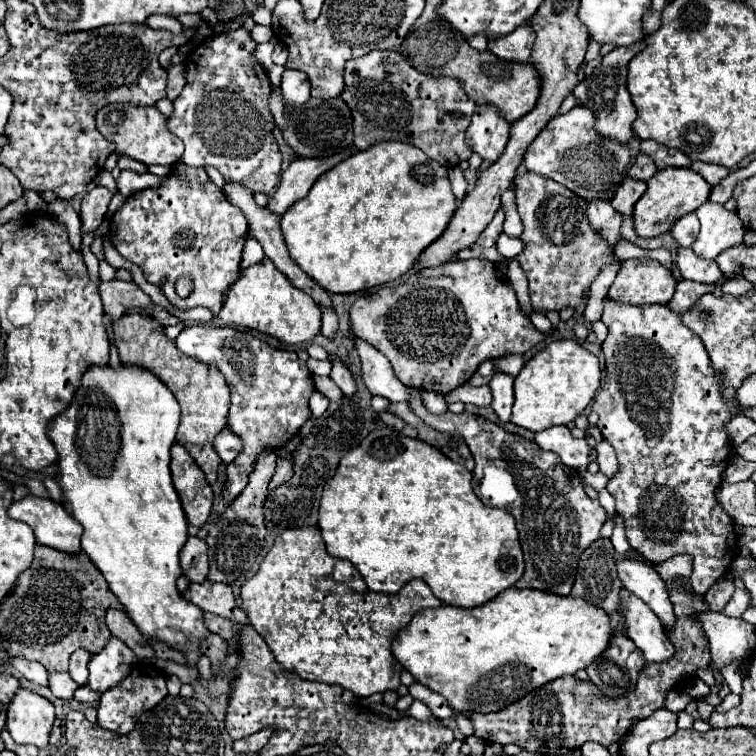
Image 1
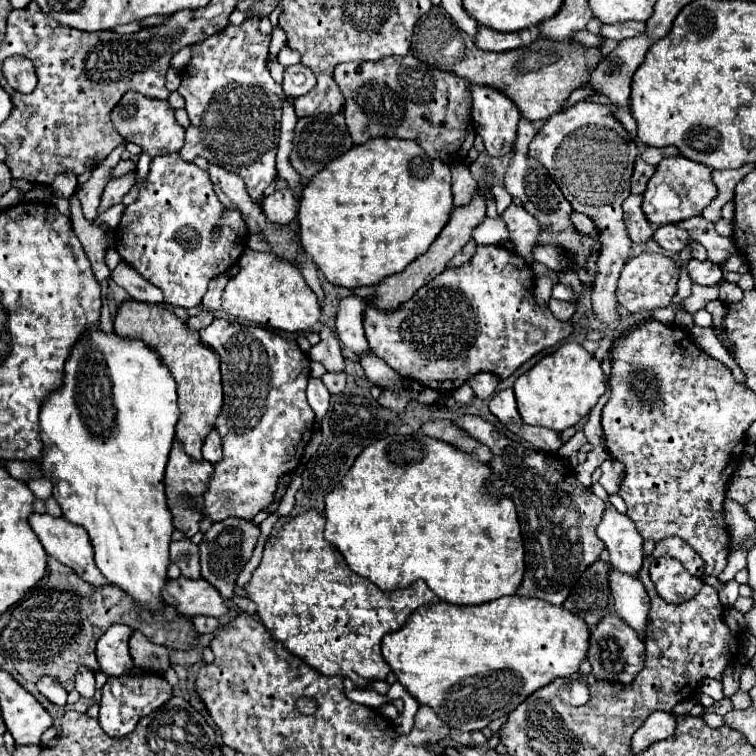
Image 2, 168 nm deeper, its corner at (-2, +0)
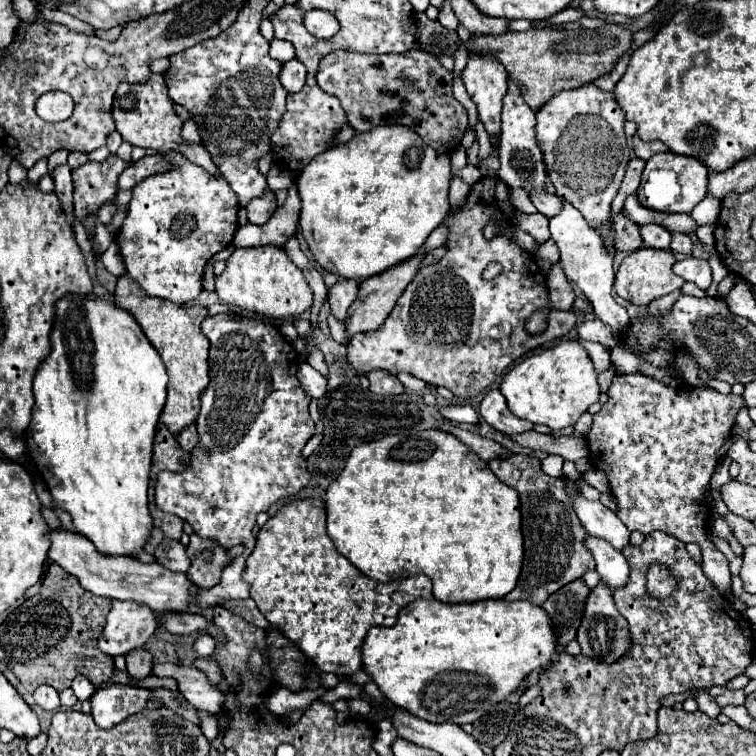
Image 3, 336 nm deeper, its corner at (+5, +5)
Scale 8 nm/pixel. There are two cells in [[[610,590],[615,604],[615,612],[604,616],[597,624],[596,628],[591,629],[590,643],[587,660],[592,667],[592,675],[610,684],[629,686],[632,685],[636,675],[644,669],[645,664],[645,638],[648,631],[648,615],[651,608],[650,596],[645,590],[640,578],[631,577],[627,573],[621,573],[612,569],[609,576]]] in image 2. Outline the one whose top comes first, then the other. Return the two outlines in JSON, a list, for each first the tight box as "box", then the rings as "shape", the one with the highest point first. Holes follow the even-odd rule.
[{"box":[609,568,651,639],"shape":[[[613,568],[609,582],[615,604],[614,613],[645,639],[651,602],[640,578],[631,577],[631,575]]]},{"box":[587,615,645,686],"shape":[[[606,615],[596,628],[591,629],[587,660],[590,661],[592,675],[596,678],[615,686],[632,685],[636,675],[644,669],[645,640],[620,619],[619,615]]]}]

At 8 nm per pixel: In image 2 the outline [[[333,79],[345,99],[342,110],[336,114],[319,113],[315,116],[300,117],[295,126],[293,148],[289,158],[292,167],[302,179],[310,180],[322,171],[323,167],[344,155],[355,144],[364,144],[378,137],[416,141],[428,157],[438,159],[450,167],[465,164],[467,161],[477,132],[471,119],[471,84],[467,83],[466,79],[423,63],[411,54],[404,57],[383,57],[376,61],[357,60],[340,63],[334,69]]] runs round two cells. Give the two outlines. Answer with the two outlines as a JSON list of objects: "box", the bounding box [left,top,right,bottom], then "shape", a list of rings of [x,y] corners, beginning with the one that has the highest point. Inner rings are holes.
[{"box":[333,54,477,167],"shape":[[[411,54],[404,57],[383,57],[376,61],[357,60],[340,63],[334,69],[333,79],[345,99],[342,110],[354,144],[364,144],[378,137],[406,139],[416,141],[428,157],[438,159],[450,167],[465,164],[467,161],[477,132],[471,119],[471,84],[467,83],[466,79],[423,63]]]},{"box":[289,110,354,181],"shape":[[[343,110],[337,111],[336,114],[319,113],[315,116],[300,117],[295,126],[293,148],[289,156],[290,163],[301,178],[307,181],[322,171],[322,168],[333,159],[337,159],[352,149],[354,145],[345,123]]]}]

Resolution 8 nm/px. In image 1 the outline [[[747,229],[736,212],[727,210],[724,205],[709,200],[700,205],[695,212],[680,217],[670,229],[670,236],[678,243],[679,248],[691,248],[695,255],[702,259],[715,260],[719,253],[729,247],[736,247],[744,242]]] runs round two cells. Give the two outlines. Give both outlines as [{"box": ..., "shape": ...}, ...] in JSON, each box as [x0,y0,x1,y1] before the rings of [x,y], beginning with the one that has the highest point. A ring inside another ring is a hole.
[{"box":[691,200,747,260],"shape":[[[707,200],[696,209],[695,215],[699,219],[699,233],[691,246],[691,251],[694,251],[698,257],[715,260],[722,251],[727,250],[729,247],[741,245],[744,242],[747,229],[744,228],[736,212],[727,210],[724,205]]]},{"box":[670,212,699,248],"shape":[[[695,212],[680,217],[670,229],[670,236],[678,243],[679,248],[691,248],[699,233],[699,219]]]}]

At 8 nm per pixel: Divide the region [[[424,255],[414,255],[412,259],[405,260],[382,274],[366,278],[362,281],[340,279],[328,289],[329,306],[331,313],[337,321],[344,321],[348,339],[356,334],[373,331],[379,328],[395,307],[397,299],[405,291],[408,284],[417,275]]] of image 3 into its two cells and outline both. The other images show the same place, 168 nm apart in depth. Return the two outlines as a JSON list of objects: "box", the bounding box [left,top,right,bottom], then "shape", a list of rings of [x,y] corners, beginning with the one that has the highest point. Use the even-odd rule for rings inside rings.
[{"box":[344,255,424,340],"shape":[[[414,255],[412,259],[405,260],[397,266],[392,266],[392,269],[387,269],[382,274],[376,274],[376,276],[360,281],[359,294],[348,309],[348,315],[344,321],[349,340],[356,334],[373,331],[385,322],[401,293],[405,291],[413,277],[417,275],[423,257],[424,255]]]},{"box":[328,279,360,321],"shape":[[[340,279],[328,289],[329,306],[331,313],[337,321],[345,321],[348,315],[348,309],[357,298],[360,289],[360,281],[350,281]]]}]

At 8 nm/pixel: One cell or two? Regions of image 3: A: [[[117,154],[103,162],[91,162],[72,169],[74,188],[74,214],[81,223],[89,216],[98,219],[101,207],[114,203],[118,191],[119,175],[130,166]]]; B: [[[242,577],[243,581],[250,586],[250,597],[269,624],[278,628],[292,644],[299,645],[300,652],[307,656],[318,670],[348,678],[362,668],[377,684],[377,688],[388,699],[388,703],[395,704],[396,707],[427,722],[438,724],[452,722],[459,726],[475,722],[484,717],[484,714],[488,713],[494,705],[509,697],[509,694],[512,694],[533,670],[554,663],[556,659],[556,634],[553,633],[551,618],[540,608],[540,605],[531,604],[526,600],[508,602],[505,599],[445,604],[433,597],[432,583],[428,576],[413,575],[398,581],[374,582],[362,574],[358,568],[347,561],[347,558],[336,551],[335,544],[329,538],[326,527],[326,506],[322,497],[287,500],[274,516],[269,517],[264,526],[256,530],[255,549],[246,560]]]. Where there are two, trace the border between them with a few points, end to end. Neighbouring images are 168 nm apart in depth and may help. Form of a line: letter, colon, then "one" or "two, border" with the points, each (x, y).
A: one
B: two, border (432, 597), (418, 597), (407, 603), (390, 626), (373, 625), (360, 646), (362, 667)

